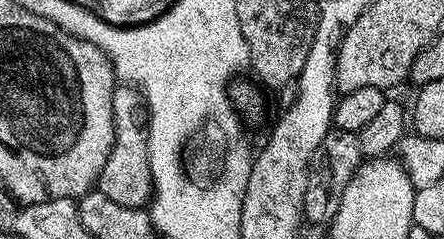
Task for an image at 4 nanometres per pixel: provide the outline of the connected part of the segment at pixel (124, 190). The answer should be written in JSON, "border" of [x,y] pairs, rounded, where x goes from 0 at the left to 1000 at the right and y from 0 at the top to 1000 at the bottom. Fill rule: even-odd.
{"border":[[[261,360],[255,389],[255,506],[259,510],[259,598],[245,640],[245,674],[236,674],[236,707],[227,707],[218,791],[245,824],[264,858],[284,866],[322,866],[342,828],[340,695],[336,690],[336,623],[331,619],[331,519],[336,510],[336,448],[324,402],[302,360]]]}

